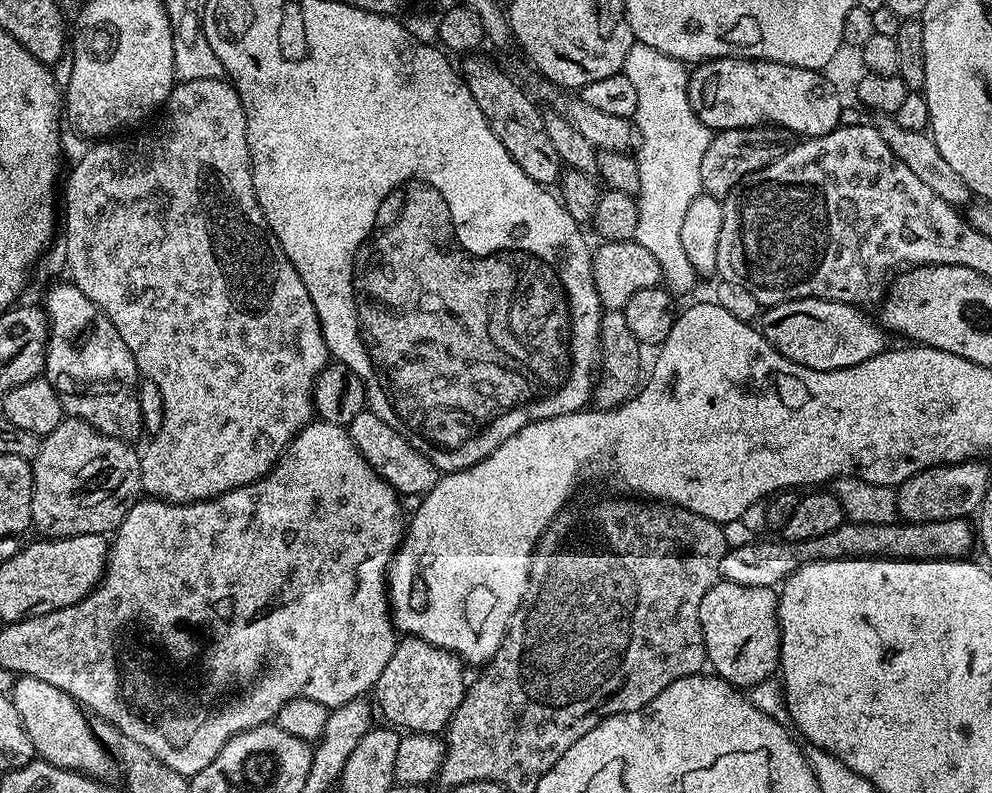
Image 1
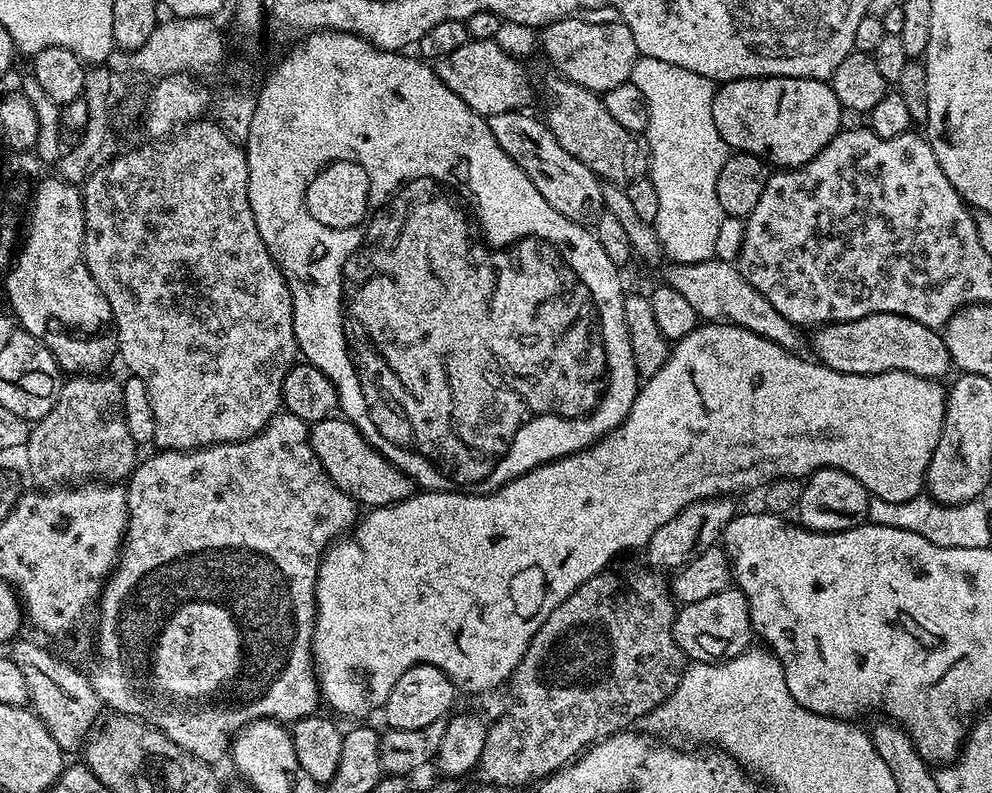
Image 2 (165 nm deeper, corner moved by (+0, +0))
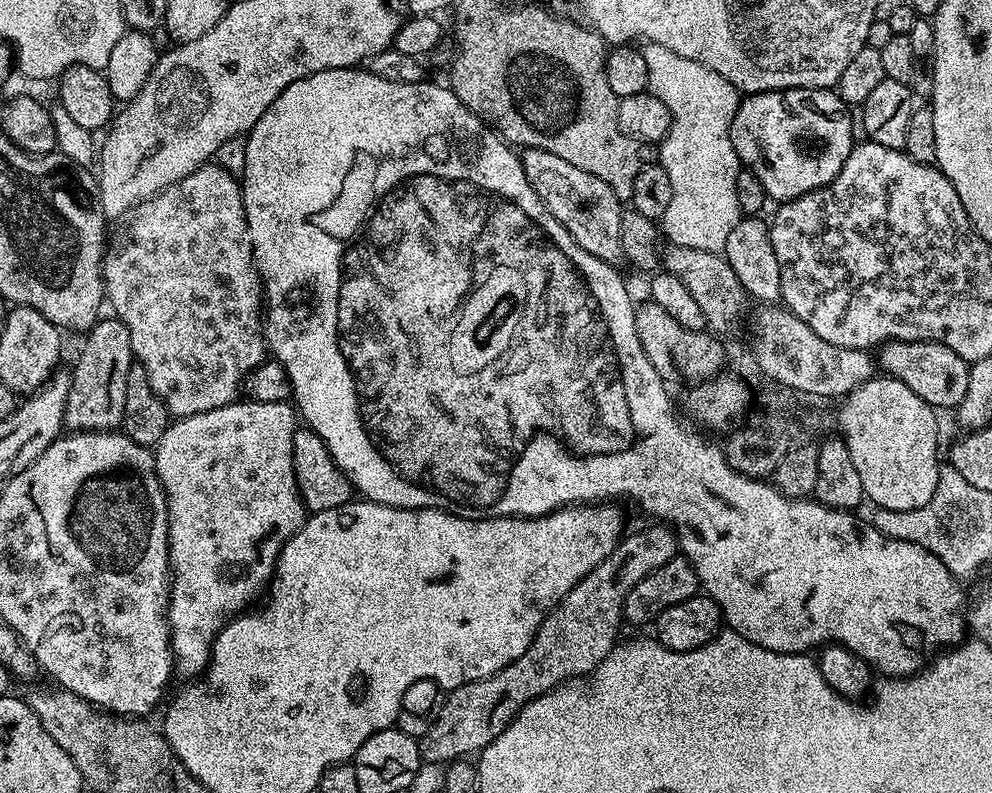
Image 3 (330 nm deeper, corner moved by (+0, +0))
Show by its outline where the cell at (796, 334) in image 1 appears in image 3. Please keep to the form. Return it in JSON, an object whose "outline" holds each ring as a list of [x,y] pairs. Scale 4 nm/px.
{"outline":[[[890,340],[887,344],[879,345],[878,348],[879,371],[910,386],[910,390],[914,390],[914,394],[918,394],[922,402],[937,410],[943,408],[954,410],[960,405],[970,386],[968,365],[969,361],[958,358],[958,354],[950,350],[950,346],[942,346],[938,342]]]}

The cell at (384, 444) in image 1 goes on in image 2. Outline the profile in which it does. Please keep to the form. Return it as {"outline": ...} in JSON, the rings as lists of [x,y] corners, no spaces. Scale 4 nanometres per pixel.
{"outline":[[[327,416],[311,425],[308,437],[318,462],[322,462],[334,486],[350,494],[357,505],[368,510],[385,508],[408,500],[414,494],[412,479],[380,455],[374,446],[370,446],[370,442],[366,442],[363,434],[349,420]]]}

